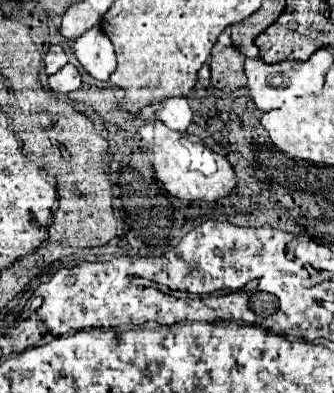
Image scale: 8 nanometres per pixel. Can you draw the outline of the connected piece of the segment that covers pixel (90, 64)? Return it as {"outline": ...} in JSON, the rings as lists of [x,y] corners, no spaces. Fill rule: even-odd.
{"outline":[[[100,25],[82,33],[74,43],[74,53],[82,67],[98,81],[108,81],[116,69],[116,53]]]}

